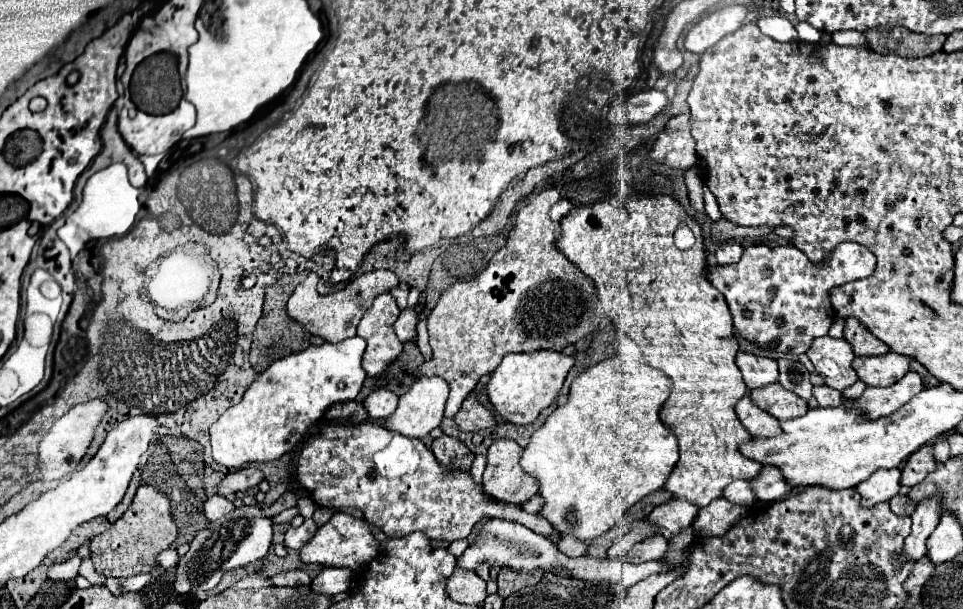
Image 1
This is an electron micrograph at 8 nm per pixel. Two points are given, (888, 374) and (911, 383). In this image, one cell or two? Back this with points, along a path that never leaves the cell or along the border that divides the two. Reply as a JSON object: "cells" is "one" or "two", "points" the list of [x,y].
{"cells":"two","points":[[867,387],[885,388],[886,386],[893,386],[911,371]]}

